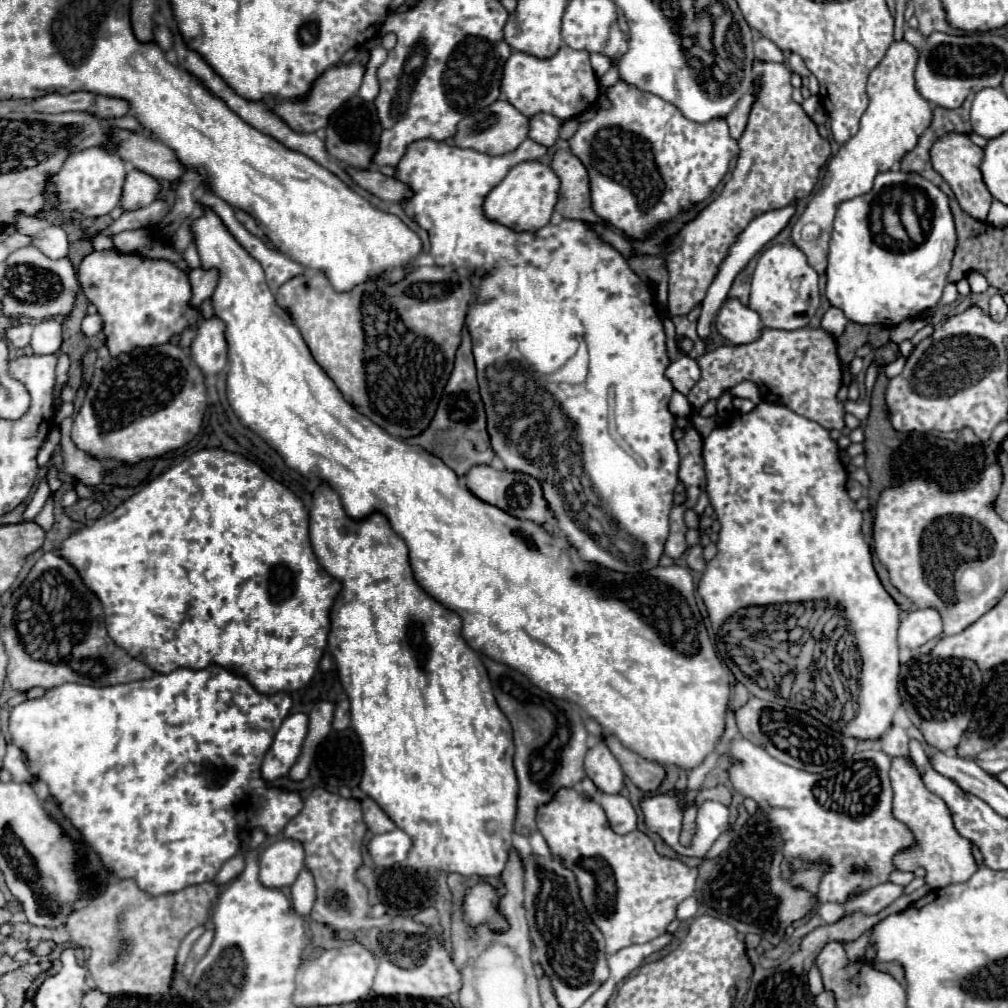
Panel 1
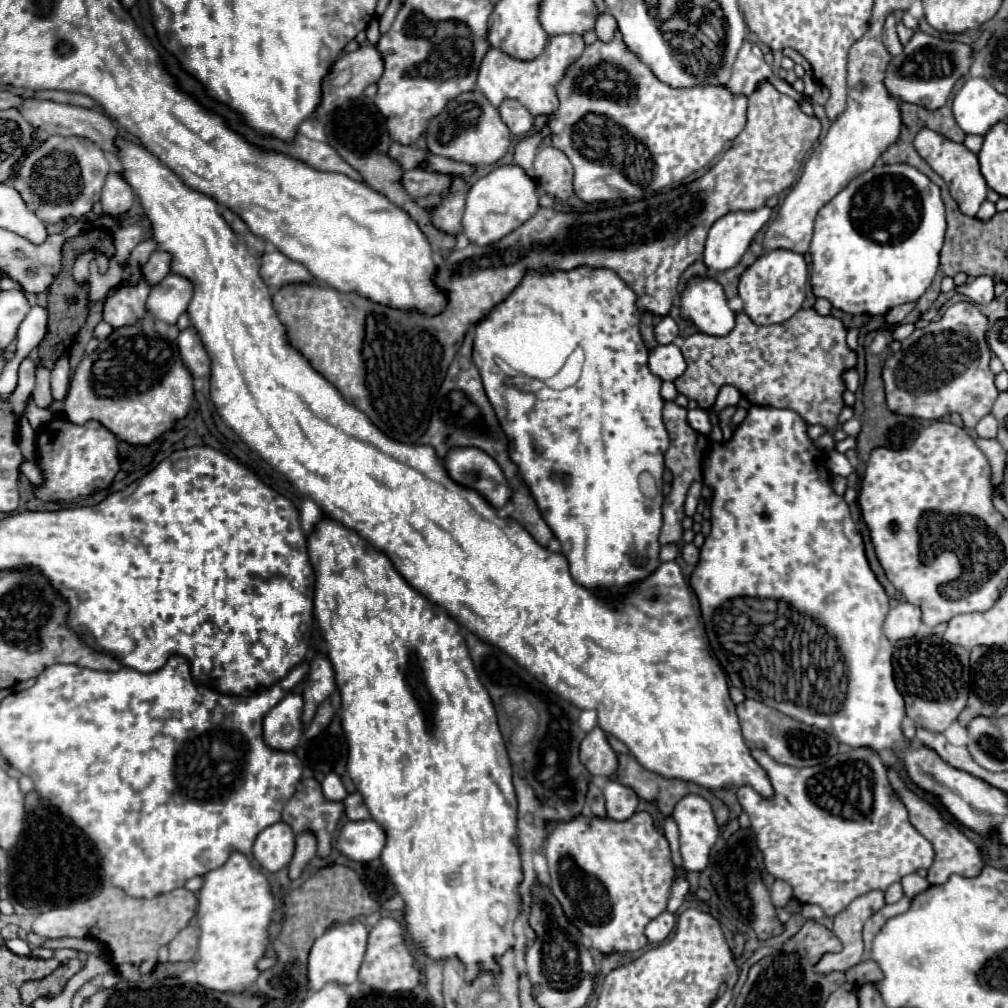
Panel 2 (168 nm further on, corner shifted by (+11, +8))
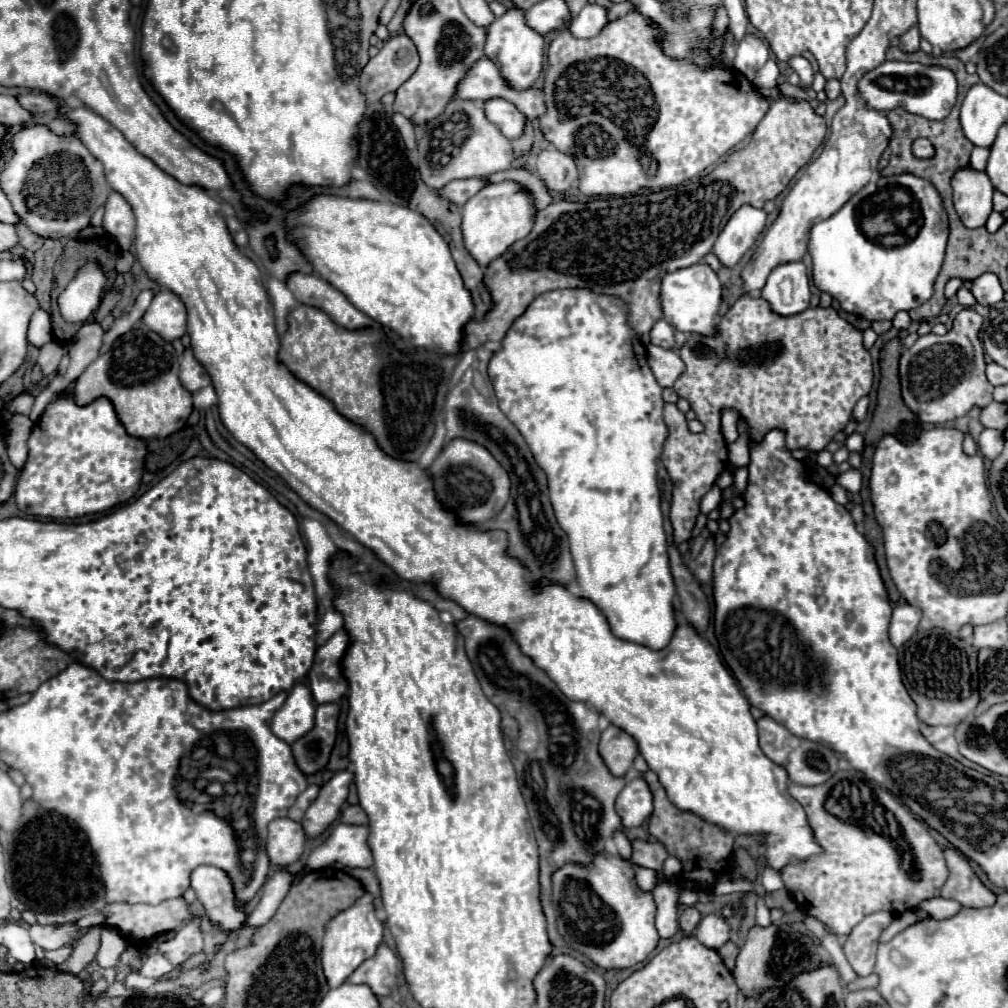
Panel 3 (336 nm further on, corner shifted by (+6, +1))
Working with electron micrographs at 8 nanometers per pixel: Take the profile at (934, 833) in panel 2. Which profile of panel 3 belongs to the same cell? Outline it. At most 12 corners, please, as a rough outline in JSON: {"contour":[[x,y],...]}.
{"contour":[[945,849],[949,879],[941,897],[981,909],[995,895],[973,873],[969,859]]}

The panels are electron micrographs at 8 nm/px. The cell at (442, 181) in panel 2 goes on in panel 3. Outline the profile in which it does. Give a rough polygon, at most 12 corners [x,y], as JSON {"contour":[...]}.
{"contour":[[487,177],[451,181],[439,195],[463,207],[489,183]]}

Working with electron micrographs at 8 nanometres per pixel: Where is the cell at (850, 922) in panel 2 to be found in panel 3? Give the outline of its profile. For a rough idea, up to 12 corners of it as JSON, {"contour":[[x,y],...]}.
{"contour":[[871,913],[847,937],[857,975],[873,973],[879,935],[893,915]]}

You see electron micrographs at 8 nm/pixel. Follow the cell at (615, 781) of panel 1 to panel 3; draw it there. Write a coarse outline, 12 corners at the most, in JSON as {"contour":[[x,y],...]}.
{"contour":[[609,725],[601,733],[599,753],[617,777],[639,755],[637,741]]}

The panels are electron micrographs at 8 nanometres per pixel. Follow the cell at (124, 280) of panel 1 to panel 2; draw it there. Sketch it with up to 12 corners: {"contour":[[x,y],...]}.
{"contour":[[118,284],[104,298],[104,322],[122,328],[142,320],[152,286]]}

